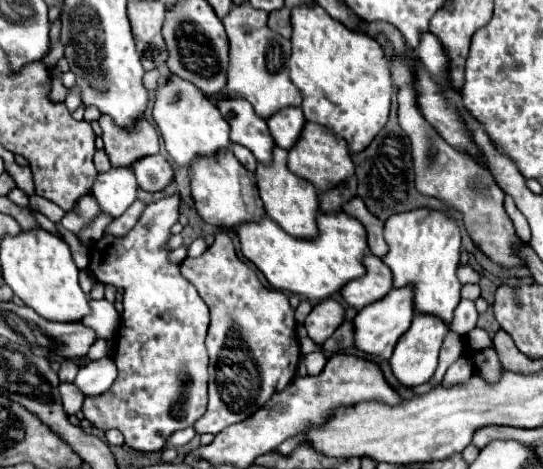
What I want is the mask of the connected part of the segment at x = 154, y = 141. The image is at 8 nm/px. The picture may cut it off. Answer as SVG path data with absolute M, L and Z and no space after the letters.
M107 114L99 118L99 124L103 130L105 152L111 160L111 166L131 166L135 160L159 152L157 130L145 118L137 120L133 132L117 126L111 118L107 118Z

